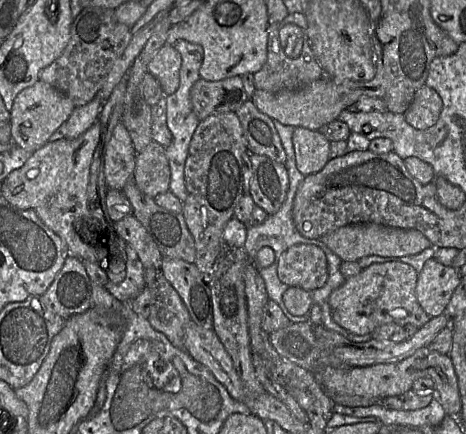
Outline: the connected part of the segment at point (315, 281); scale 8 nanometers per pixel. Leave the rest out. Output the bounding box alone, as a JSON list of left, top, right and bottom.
[277,245,327,292]

